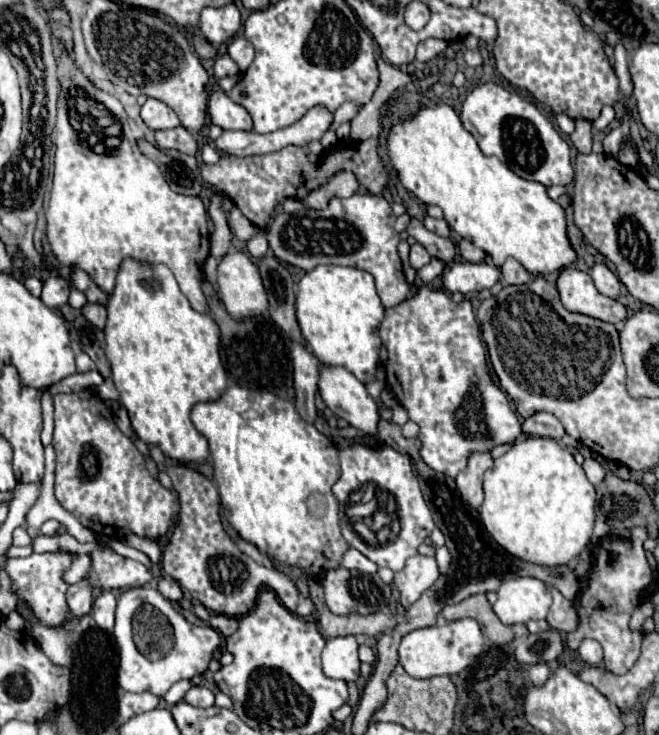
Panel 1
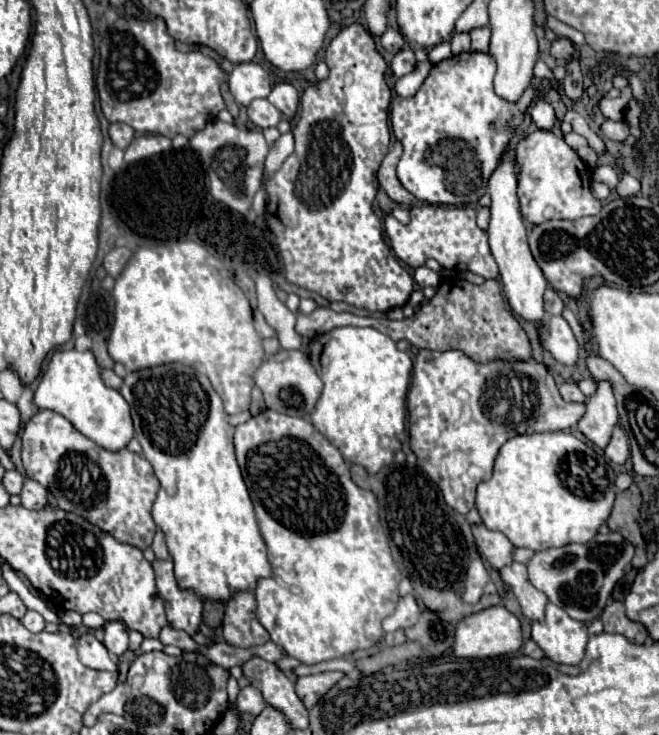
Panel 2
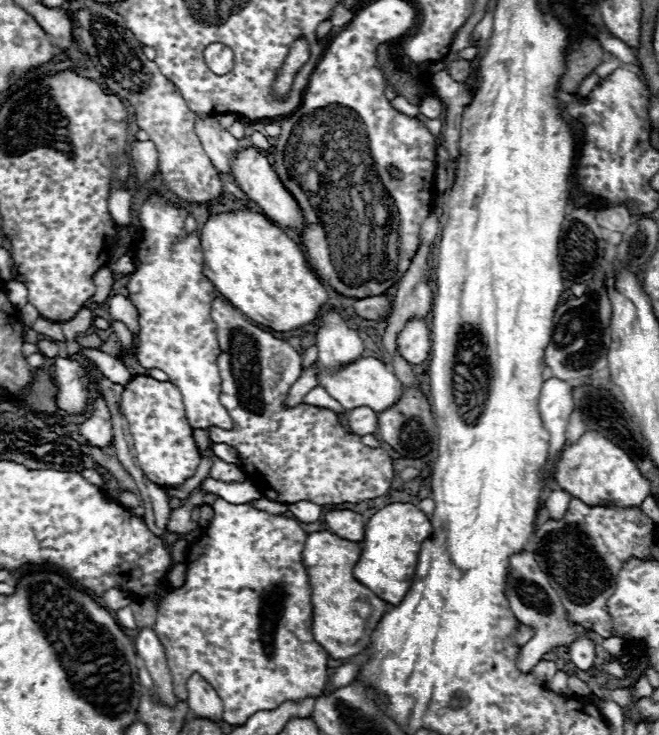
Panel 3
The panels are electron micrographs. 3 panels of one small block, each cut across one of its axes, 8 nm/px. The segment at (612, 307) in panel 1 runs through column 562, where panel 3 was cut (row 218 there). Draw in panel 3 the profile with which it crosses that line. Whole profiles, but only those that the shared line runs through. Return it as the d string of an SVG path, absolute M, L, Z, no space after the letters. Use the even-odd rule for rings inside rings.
M244 148L240 154L236 154L232 160L232 172L234 172L236 184L248 194L250 200L254 200L262 208L266 218L294 232L302 232L306 228L306 220L302 216L302 210L298 208L298 202L294 200L294 196L290 196L290 192L286 192L286 186L274 172L272 164L256 148Z

